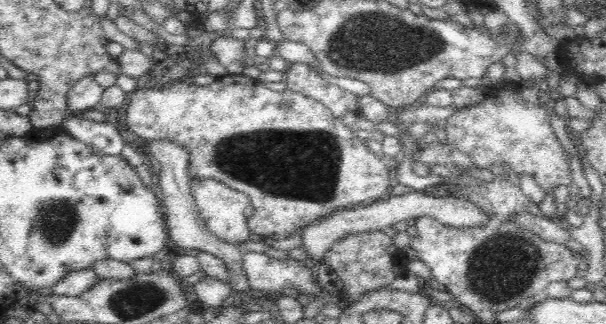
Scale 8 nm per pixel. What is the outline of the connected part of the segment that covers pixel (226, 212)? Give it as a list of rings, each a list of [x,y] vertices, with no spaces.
[[[191,179],[191,189],[200,216],[205,220],[205,225],[216,239],[239,246],[250,240],[253,234],[248,228],[251,200],[245,192],[240,192],[214,179]]]

